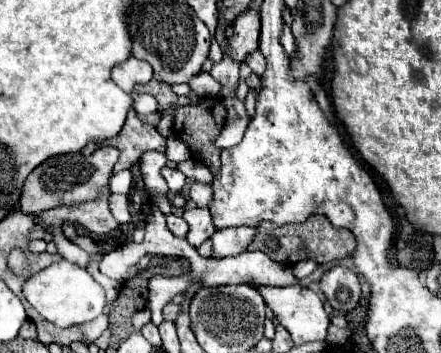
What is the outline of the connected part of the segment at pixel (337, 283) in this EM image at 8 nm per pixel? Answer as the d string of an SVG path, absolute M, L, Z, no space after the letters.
M335 265L325 271L319 279L319 289L327 297L329 305L339 313L355 309L361 299L359 277L345 265Z

